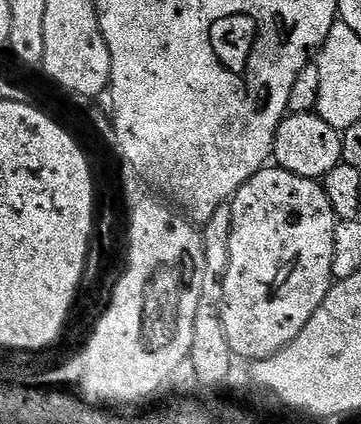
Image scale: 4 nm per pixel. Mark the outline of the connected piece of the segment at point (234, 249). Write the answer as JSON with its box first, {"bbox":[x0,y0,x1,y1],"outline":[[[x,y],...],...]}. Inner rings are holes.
{"bbox":[222,168,338,360],"outline":[[[263,168],[259,174],[252,176],[245,182],[243,186],[234,193],[232,201],[229,203],[232,212],[232,228],[231,240],[229,241],[228,268],[227,274],[223,280],[223,302],[222,302],[222,324],[224,336],[231,346],[233,355],[238,355],[242,359],[261,360],[270,358],[276,352],[280,352],[292,340],[296,340],[296,336],[300,336],[300,332],[304,328],[304,324],[308,324],[308,320],[312,320],[312,316],[316,312],[316,308],[320,308],[324,304],[324,300],[328,296],[331,286],[334,285],[336,279],[332,272],[332,248],[334,247],[334,233],[338,227],[338,219],[334,217],[332,212],[332,204],[328,204],[328,196],[324,192],[321,181],[313,178],[305,178],[304,176],[296,176],[292,172],[281,168]]]}

